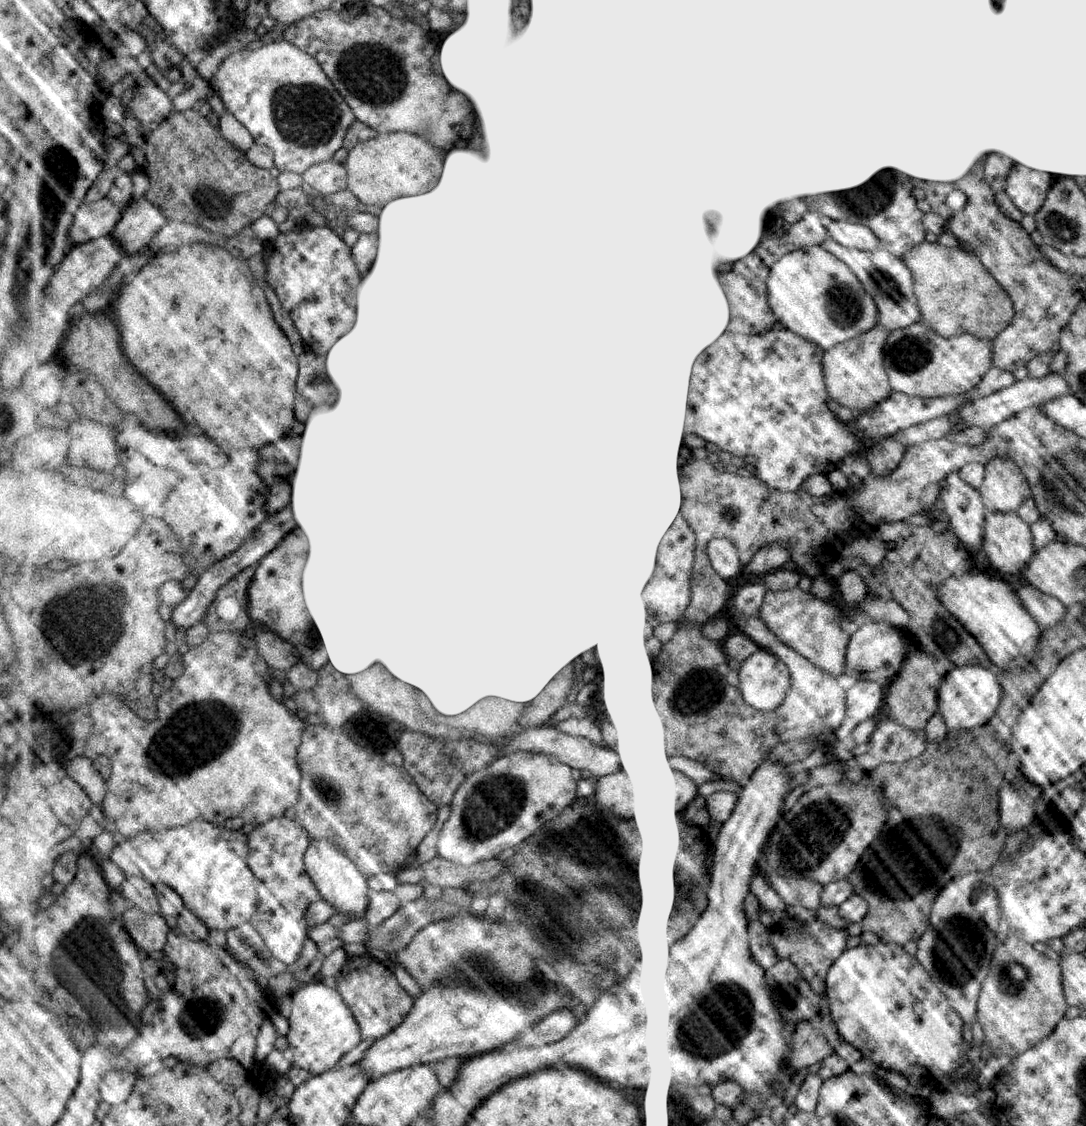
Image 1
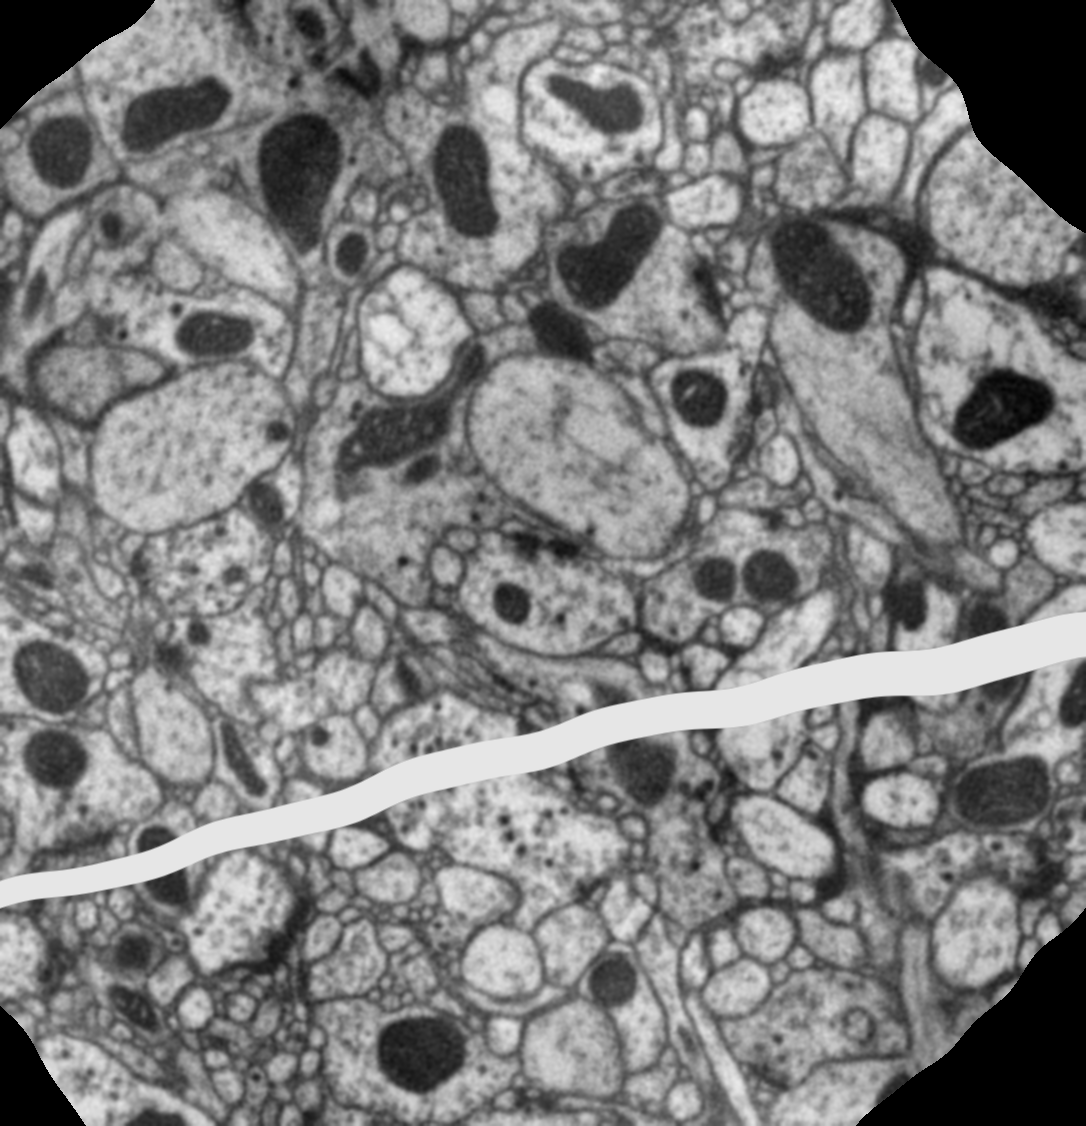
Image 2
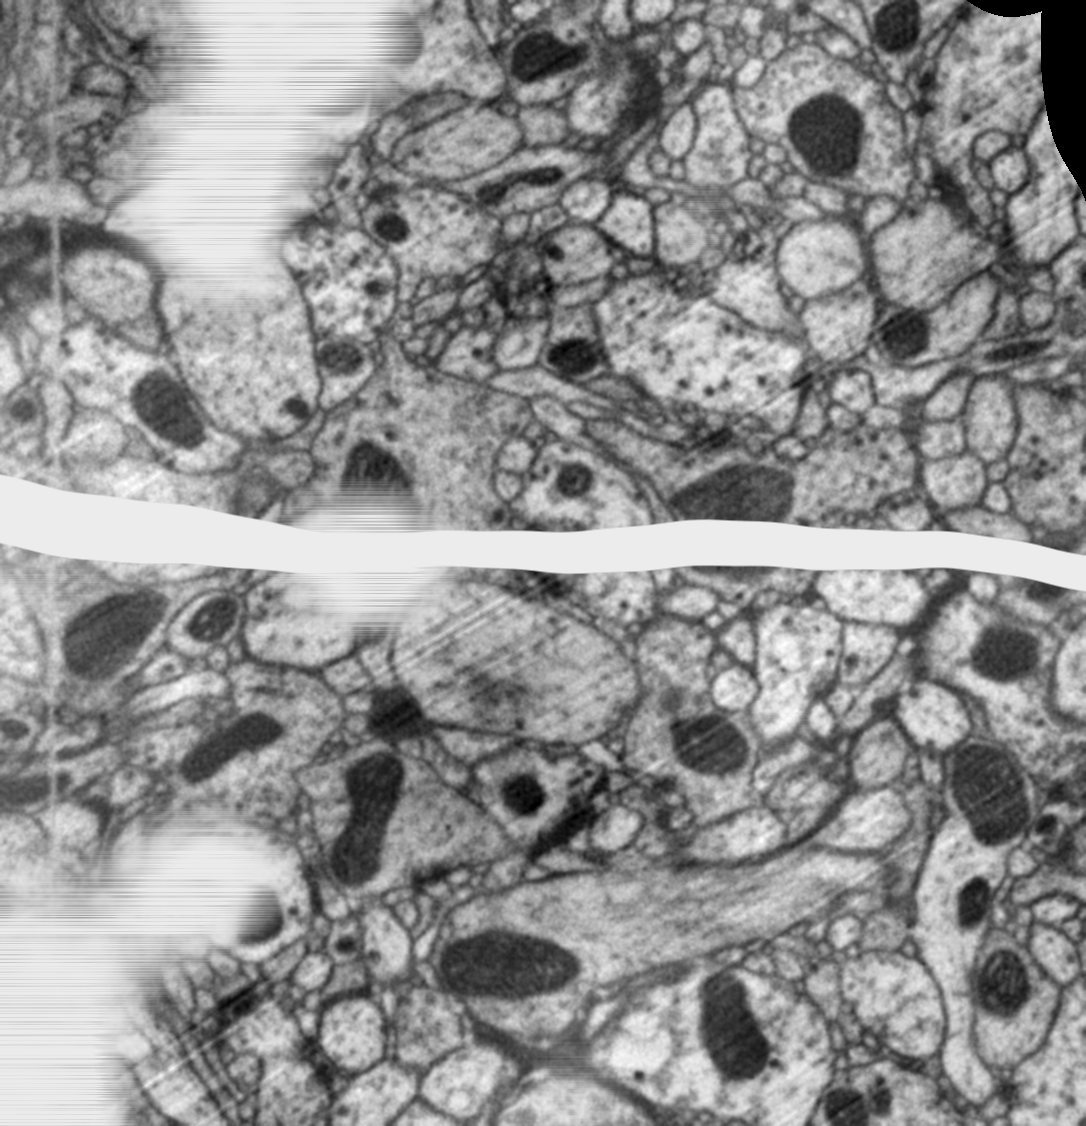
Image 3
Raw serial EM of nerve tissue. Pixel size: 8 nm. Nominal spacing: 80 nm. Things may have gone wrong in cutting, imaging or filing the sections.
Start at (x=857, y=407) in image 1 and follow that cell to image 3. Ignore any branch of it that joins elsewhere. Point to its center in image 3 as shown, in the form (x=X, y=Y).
(x=838, y=326)

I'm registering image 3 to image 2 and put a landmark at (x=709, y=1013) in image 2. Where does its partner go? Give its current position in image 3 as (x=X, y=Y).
(x=984, y=393)

